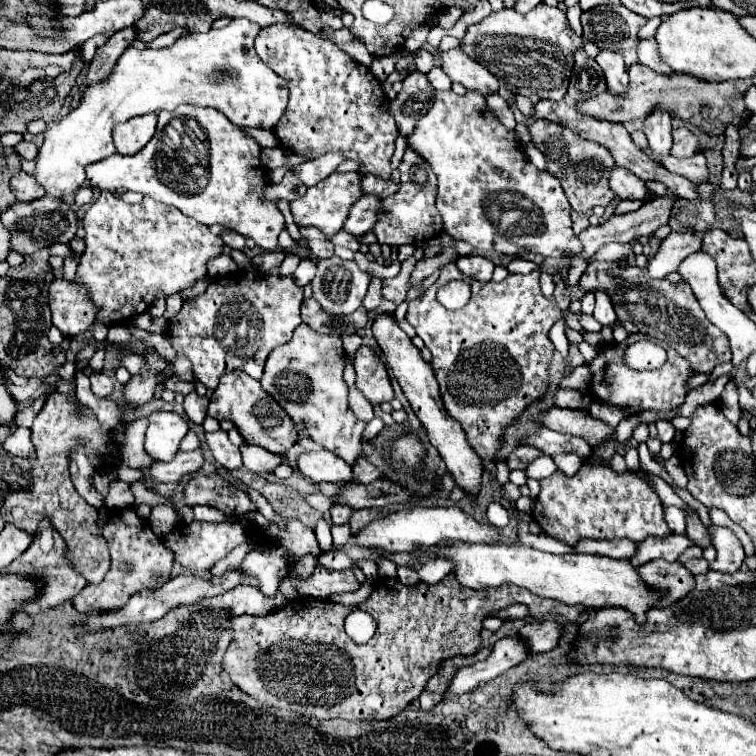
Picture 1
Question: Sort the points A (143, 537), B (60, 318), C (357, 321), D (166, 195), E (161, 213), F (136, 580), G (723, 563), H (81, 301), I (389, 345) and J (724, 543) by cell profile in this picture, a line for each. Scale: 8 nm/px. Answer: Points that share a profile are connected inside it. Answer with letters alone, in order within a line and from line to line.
A F
B H
C
D
E
G J
I

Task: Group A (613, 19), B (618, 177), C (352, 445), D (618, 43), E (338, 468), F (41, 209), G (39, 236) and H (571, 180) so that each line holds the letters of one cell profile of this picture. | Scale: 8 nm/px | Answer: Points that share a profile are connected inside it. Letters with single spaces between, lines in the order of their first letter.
A D
B
C
E
F G
H

